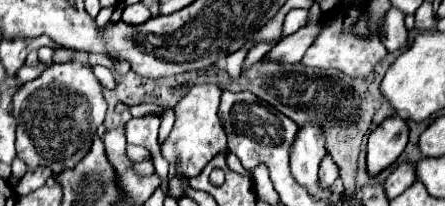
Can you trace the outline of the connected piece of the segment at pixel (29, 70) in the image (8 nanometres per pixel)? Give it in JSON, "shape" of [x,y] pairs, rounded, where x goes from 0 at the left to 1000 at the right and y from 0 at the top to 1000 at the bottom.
{"shape":[[[88,301],[83,320],[52,320],[38,350],[40,388],[47,403],[65,398],[65,388],[79,388],[92,369],[92,350],[101,330],[110,330],[115,311],[101,311],[101,301]]]}

